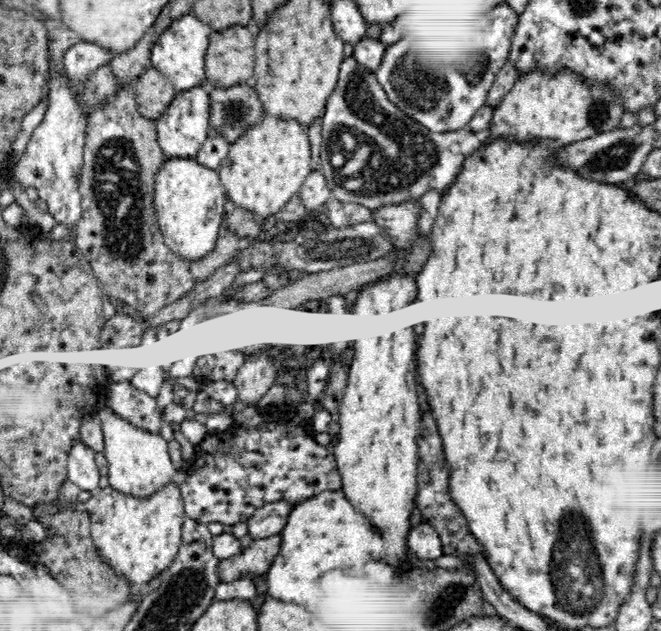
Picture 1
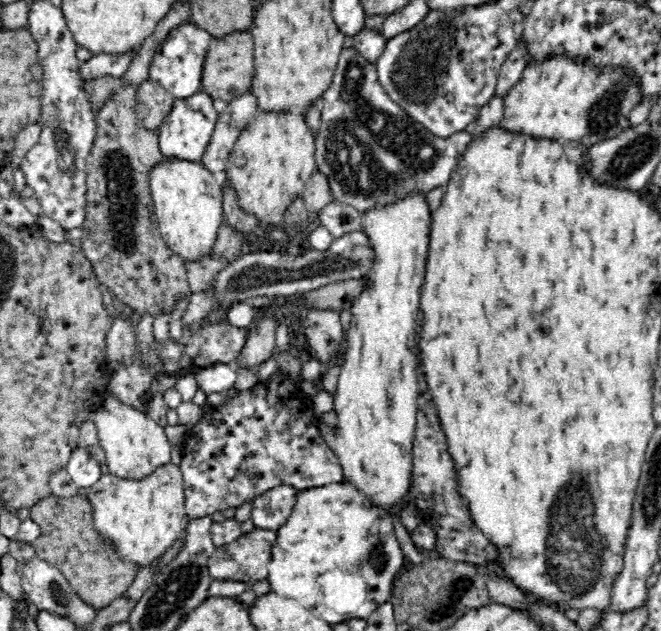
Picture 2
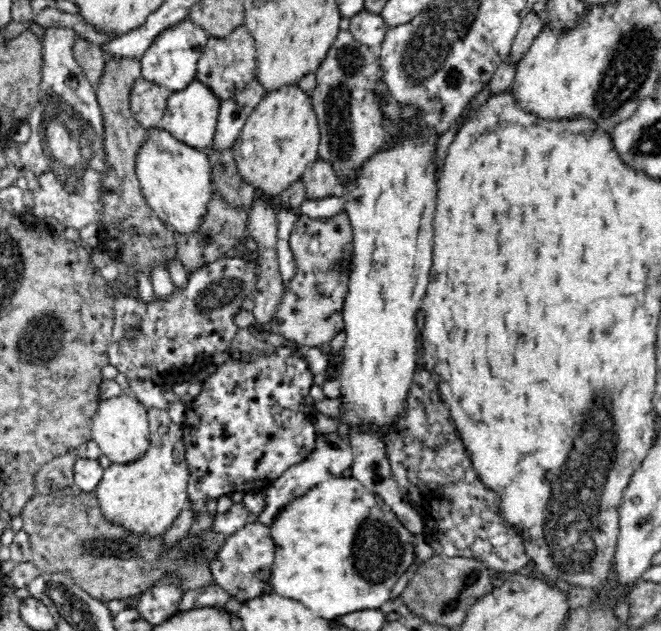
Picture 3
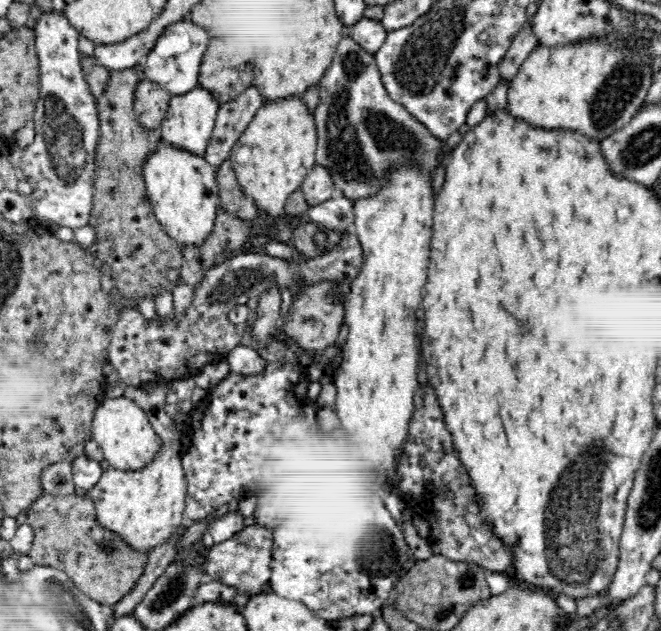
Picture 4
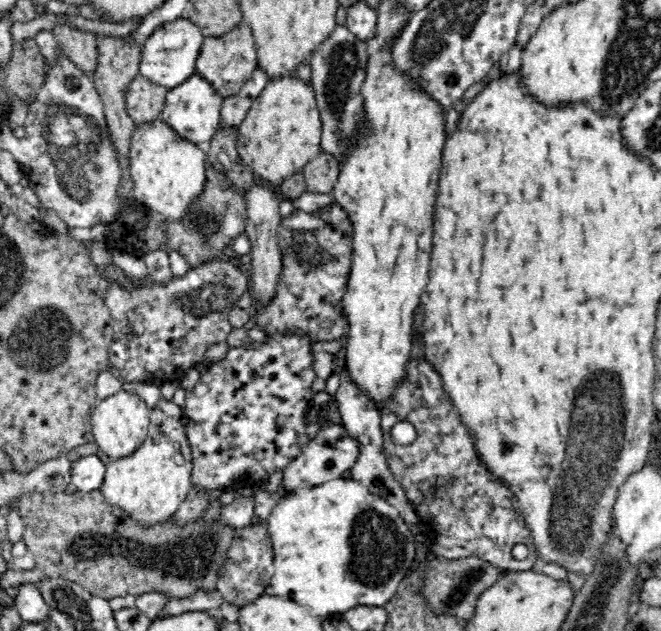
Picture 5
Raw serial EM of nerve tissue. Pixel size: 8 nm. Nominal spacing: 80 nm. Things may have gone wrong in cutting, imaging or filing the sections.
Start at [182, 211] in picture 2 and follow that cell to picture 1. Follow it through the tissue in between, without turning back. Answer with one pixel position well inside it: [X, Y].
[189, 197]

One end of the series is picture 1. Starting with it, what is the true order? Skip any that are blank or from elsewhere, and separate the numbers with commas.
1, 2, 4, 3, 5

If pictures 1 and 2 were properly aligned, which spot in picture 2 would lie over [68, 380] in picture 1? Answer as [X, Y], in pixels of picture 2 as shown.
[68, 375]

